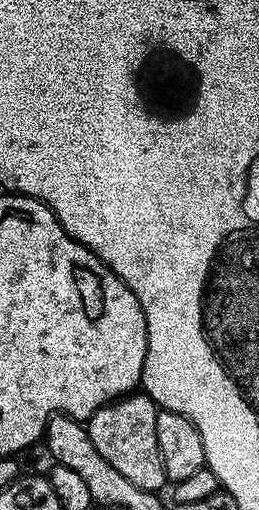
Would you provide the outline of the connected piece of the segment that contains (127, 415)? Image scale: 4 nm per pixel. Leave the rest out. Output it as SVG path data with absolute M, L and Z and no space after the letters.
M131 394L96 410L96 414L92 414L86 424L92 446L96 446L96 450L100 450L106 461L120 470L128 482L145 492L161 493L162 487L168 484L164 462L160 458L160 446L156 442L156 418L159 411L151 396Z

